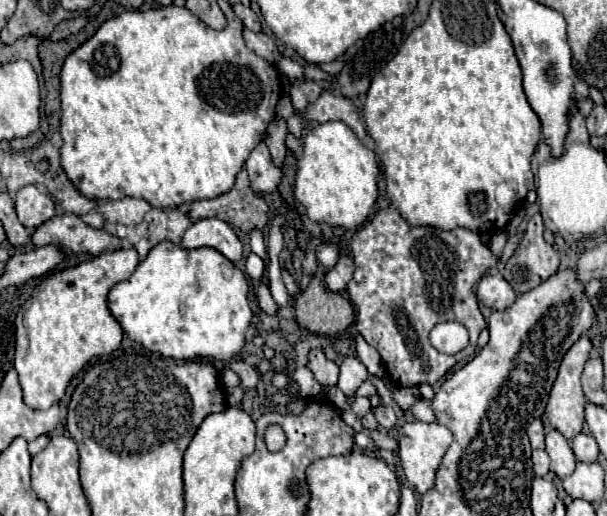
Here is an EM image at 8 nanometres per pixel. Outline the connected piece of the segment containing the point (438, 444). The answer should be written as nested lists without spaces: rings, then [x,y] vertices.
[[[411,421],[401,427],[401,437],[399,437],[399,457],[401,457],[401,467],[407,477],[407,481],[423,495],[429,491],[435,483],[441,459],[445,451],[449,449],[453,441],[453,433],[441,425],[441,423],[423,423],[423,421]]]

